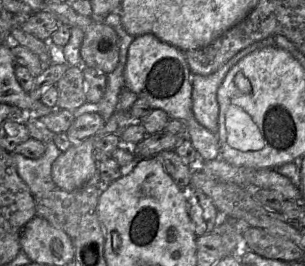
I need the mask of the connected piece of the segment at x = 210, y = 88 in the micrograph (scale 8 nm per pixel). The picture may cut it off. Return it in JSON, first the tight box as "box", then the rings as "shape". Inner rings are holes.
{"box":[190,36,277,134],"shape":[[[272,36],[254,42],[253,44],[240,50],[213,74],[199,75],[191,73],[190,82],[192,86],[192,111],[195,119],[200,125],[214,134],[217,133],[219,113],[217,90],[225,75],[231,67],[244,56],[267,46],[277,46]]]}

